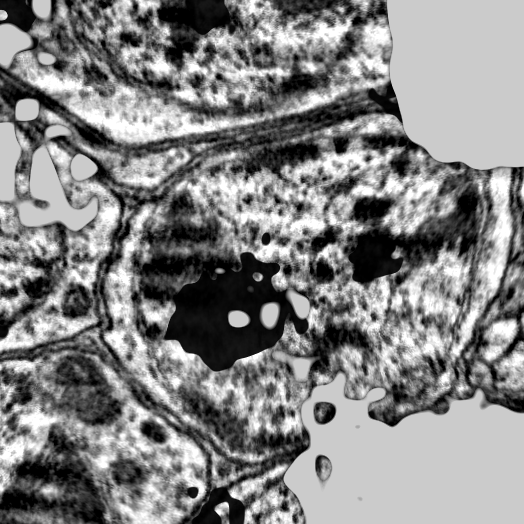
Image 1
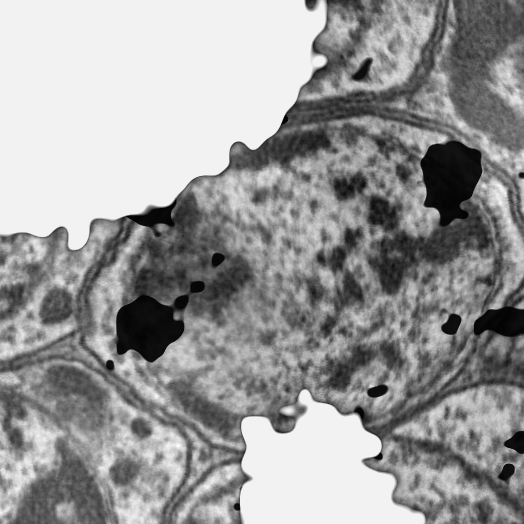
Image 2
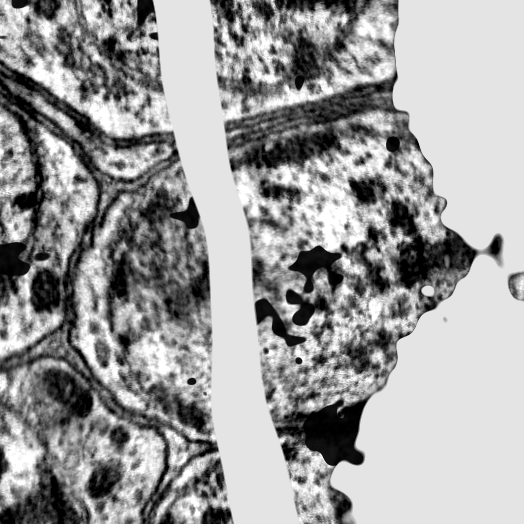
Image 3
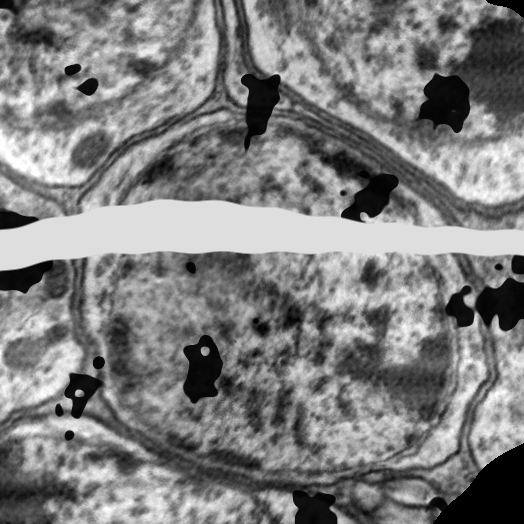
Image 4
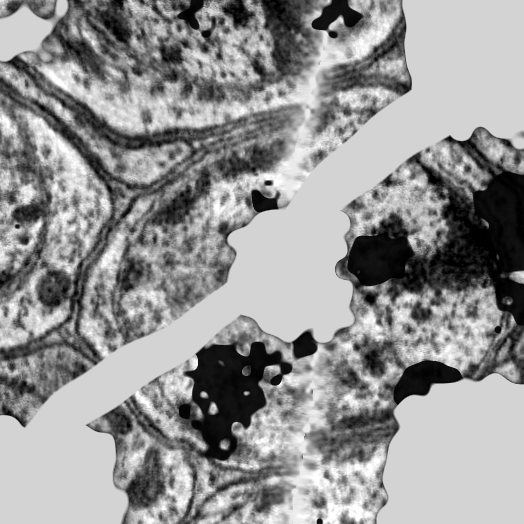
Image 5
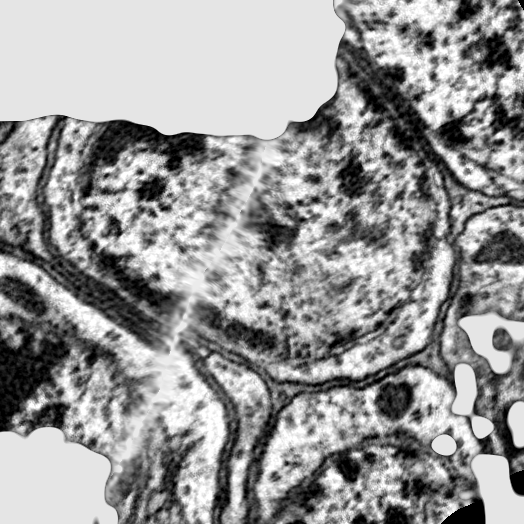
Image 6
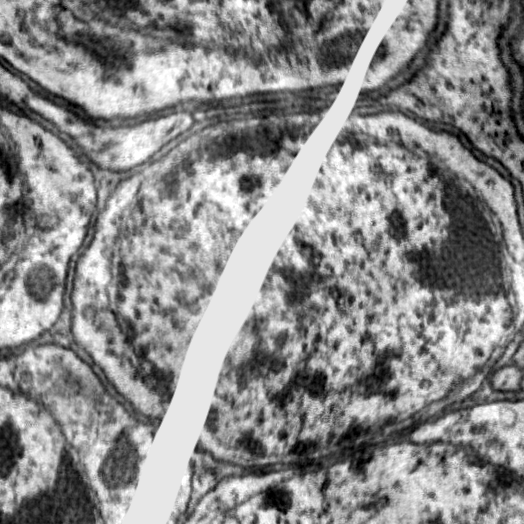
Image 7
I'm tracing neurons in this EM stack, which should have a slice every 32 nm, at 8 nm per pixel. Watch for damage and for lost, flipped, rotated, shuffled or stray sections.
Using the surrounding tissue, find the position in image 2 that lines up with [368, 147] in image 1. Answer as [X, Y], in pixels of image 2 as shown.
[375, 148]

